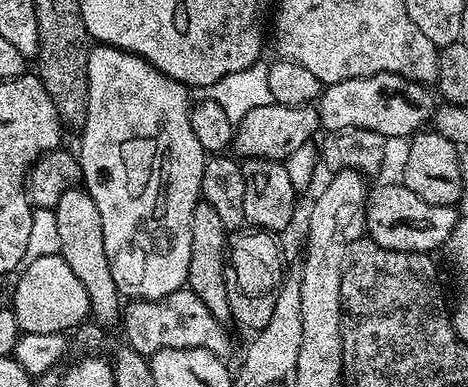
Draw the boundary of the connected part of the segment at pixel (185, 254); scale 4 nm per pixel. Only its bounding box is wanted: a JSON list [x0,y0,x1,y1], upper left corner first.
[79,43,207,300]

